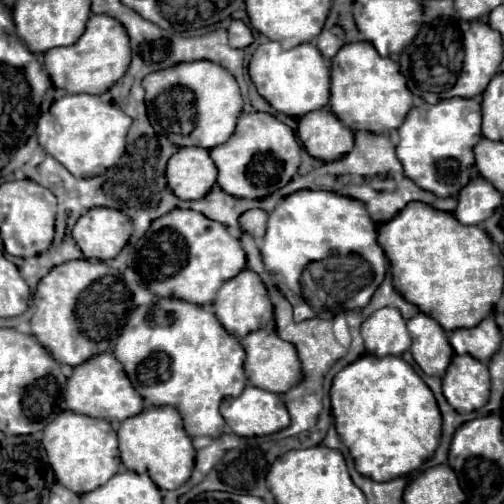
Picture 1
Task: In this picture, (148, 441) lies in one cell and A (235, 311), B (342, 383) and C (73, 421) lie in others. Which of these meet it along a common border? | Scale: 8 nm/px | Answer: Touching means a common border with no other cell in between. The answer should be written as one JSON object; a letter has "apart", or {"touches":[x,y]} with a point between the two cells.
{"A":"apart","B":"apart","C":{"touches":[119,450]}}

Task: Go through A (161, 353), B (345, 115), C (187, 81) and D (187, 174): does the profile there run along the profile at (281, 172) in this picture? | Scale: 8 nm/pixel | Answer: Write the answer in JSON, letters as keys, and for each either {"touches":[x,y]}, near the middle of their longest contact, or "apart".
{"A":"apart","B":"apart","C":{"touches":[231,135]},"D":{"touches":[215,165]}}

